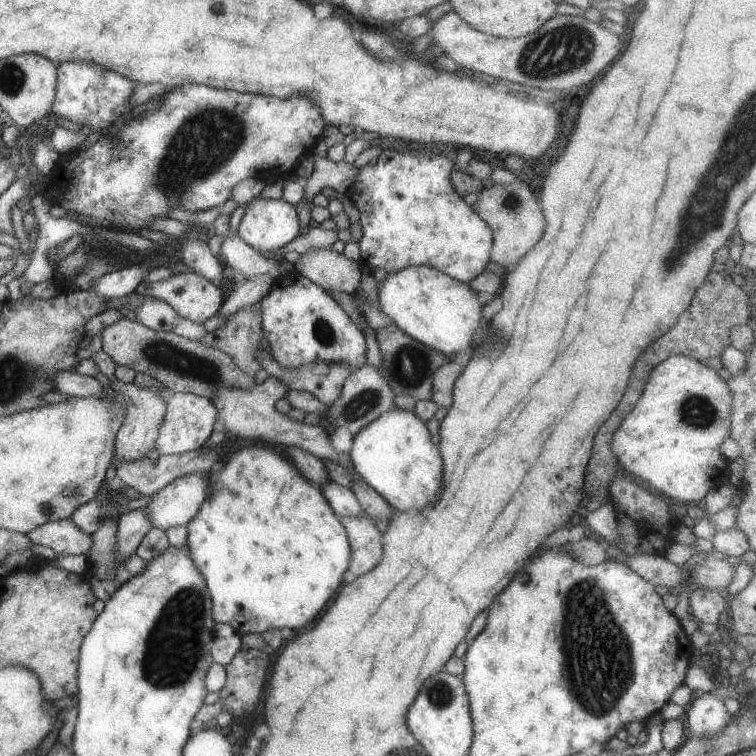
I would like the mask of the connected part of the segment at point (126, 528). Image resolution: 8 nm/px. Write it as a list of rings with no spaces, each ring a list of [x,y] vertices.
[[[146,507],[127,511],[120,516],[117,522],[116,558],[121,564],[136,553],[140,542],[152,528],[154,526],[148,520]]]

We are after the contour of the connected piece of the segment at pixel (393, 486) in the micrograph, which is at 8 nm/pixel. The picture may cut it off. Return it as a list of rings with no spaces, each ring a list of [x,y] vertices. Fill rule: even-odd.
[[[395,405],[394,410],[384,412],[354,435],[350,452],[354,469],[395,511],[415,513],[424,510],[424,506],[430,506],[438,498],[444,473],[440,450],[431,437],[415,410]]]

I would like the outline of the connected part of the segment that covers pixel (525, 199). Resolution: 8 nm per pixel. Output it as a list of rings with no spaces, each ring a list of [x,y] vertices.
[[[517,178],[510,184],[495,184],[486,186],[478,195],[478,202],[473,206],[478,216],[490,226],[493,231],[493,246],[491,261],[504,266],[506,271],[516,266],[544,234],[546,220],[543,208],[532,190]]]

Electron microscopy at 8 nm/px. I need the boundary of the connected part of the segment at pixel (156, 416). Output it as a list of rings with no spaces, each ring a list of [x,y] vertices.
[[[115,377],[110,380],[110,387],[126,398],[126,418],[115,437],[114,454],[120,460],[140,460],[156,449],[156,440],[165,416],[167,400],[162,398],[160,389],[138,388],[136,384],[124,384]]]

